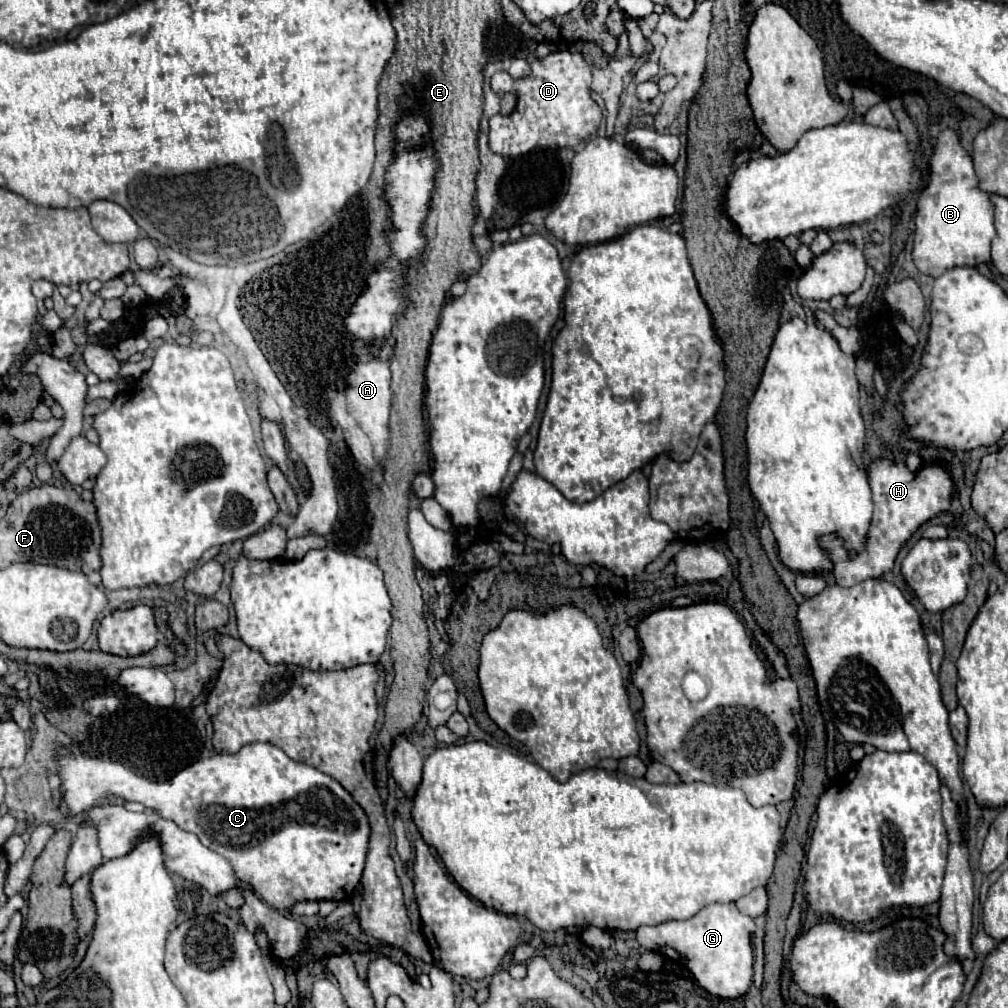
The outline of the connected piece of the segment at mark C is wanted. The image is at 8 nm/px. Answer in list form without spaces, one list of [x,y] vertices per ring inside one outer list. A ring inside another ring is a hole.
[[[250,743],[234,755],[214,755],[210,759],[196,761],[194,765],[182,769],[182,773],[174,775],[172,781],[164,783],[148,781],[116,761],[72,751],[64,753],[64,747],[56,749],[56,757],[60,761],[58,777],[62,781],[68,815],[90,811],[108,797],[138,801],[156,811],[160,817],[174,821],[180,829],[198,835],[206,847],[226,857],[236,877],[250,885],[262,901],[278,911],[288,911],[298,901],[348,899],[362,877],[370,835],[368,819],[362,807],[336,779],[314,769],[312,765],[290,759],[282,749],[270,743]]]

